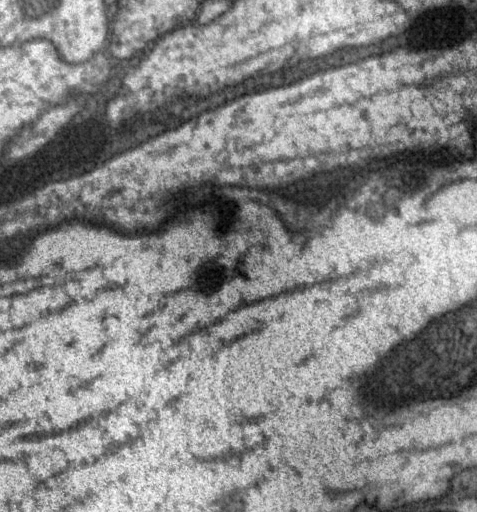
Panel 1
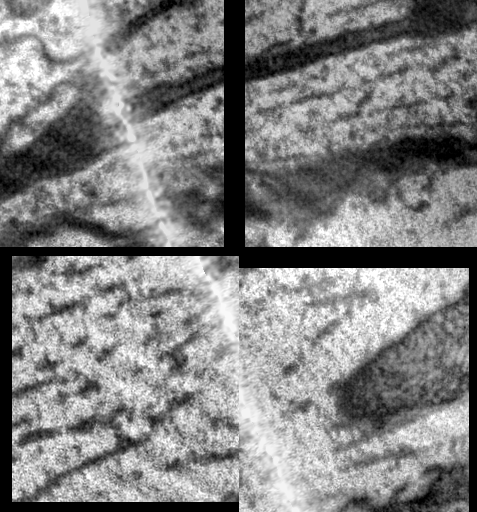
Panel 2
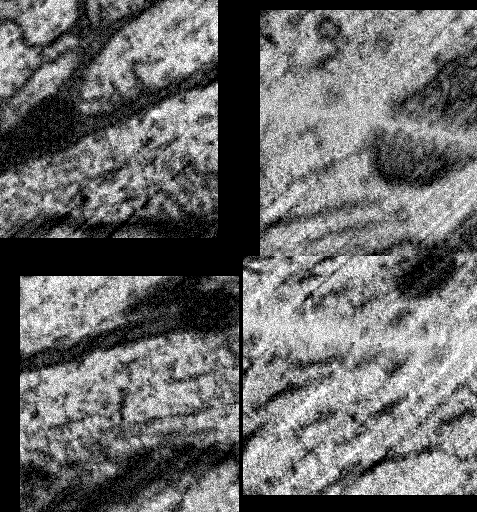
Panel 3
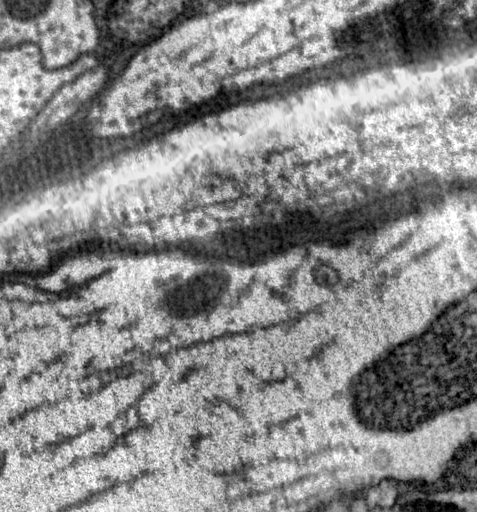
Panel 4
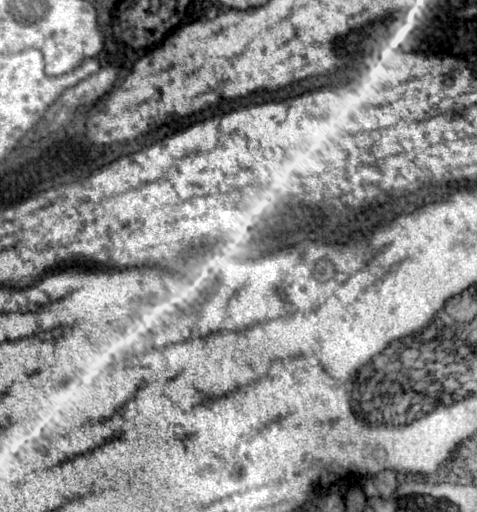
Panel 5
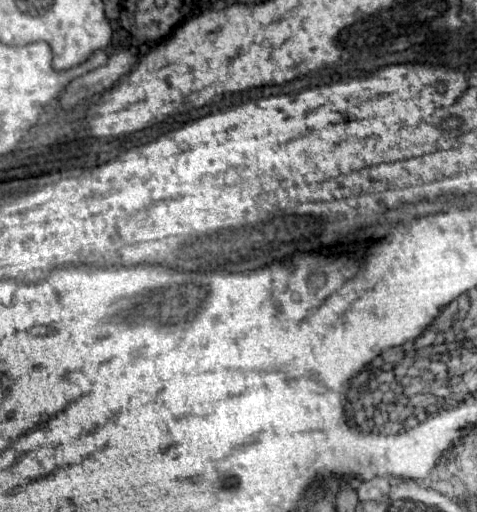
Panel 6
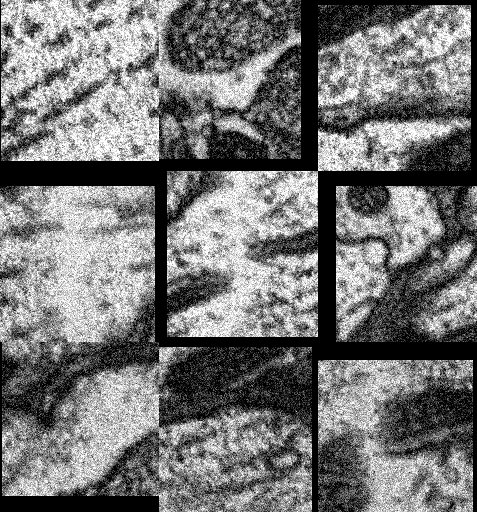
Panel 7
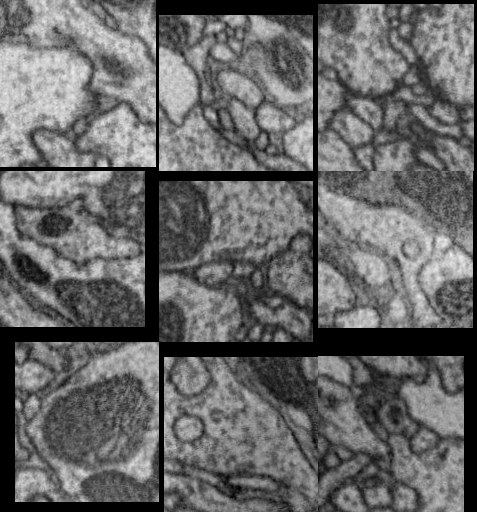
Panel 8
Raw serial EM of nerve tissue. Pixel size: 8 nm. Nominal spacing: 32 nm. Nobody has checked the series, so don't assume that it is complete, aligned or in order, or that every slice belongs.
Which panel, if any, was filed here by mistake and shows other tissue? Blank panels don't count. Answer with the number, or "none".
8

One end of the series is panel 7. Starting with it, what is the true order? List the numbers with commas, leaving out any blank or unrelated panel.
7, 6, 5, 4, 3, 2, 1

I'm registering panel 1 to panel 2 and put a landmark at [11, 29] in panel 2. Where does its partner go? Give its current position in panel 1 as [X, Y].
[23, 32]

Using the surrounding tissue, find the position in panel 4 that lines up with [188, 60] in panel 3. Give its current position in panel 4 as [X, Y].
[208, 82]

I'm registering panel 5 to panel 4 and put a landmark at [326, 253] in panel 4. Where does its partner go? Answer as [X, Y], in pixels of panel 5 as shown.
[323, 248]

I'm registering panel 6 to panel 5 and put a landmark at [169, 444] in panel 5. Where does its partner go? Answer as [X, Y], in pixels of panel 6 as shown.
[162, 452]

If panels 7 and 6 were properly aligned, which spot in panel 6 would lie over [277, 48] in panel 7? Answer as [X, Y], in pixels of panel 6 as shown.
[453, 412]

